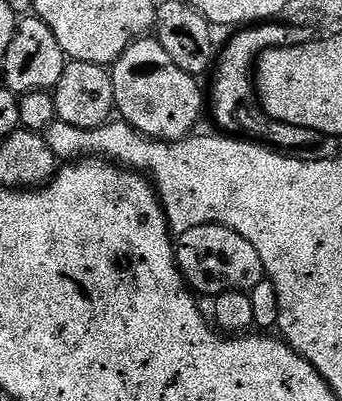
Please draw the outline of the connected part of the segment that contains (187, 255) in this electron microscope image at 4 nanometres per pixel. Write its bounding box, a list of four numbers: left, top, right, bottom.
[174,226,265,296]

